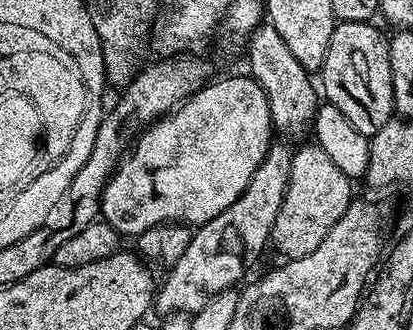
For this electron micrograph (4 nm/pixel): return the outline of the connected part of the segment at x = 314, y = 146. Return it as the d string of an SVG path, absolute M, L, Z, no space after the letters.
M310 141L307 147L297 148L292 157L288 189L284 193L284 201L280 205L280 213L276 213L276 221L270 230L269 242L274 243L276 250L286 259L308 257L320 246L320 241L328 237L328 229L344 217L344 209L352 202L350 187L352 180L336 166L320 149L318 144Z

